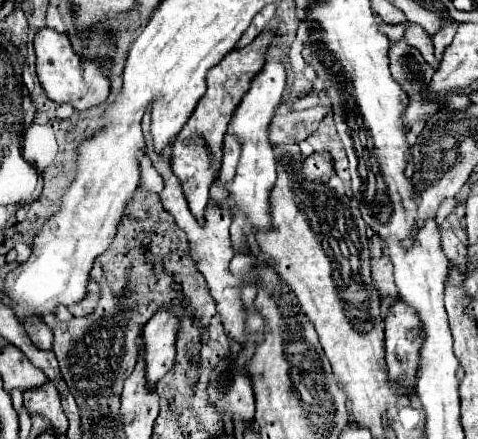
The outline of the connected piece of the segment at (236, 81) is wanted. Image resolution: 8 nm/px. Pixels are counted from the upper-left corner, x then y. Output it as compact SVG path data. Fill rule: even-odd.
M274 29L262 31L250 45L246 45L242 49L234 49L216 67L212 67L208 71L208 77L206 77L208 91L198 101L192 117L186 121L186 125L178 133L176 141L172 143L172 171L180 179L184 195L186 195L188 205L190 205L190 211L198 219L200 225L202 225L202 219L204 219L206 203L208 203L208 189L210 189L210 185L212 185L212 181L214 181L214 177L220 169L222 139L224 139L226 127L232 119L232 113L234 113L236 105L246 95L252 79L256 77L256 73L262 71L266 51L268 51L268 47L274 39L274 33L276 33Z

